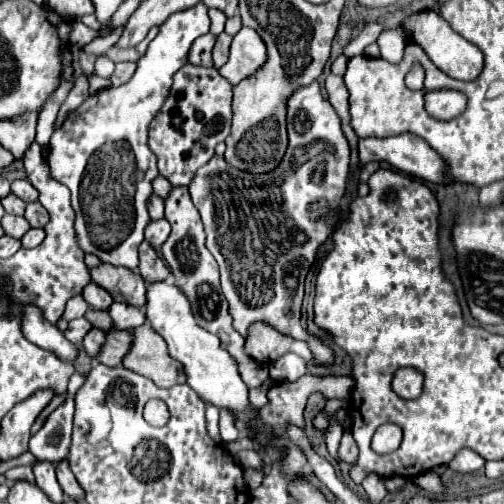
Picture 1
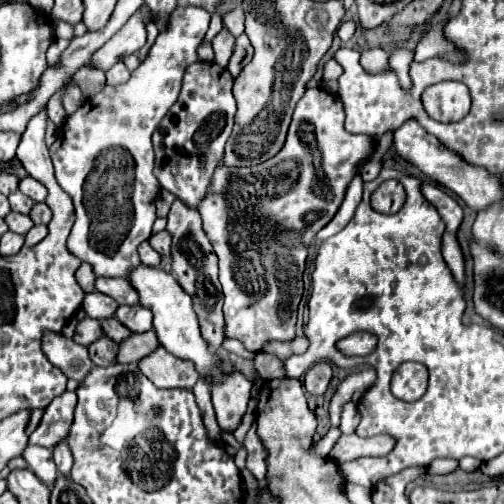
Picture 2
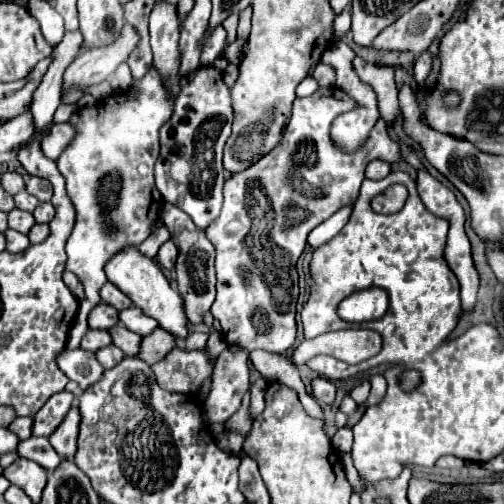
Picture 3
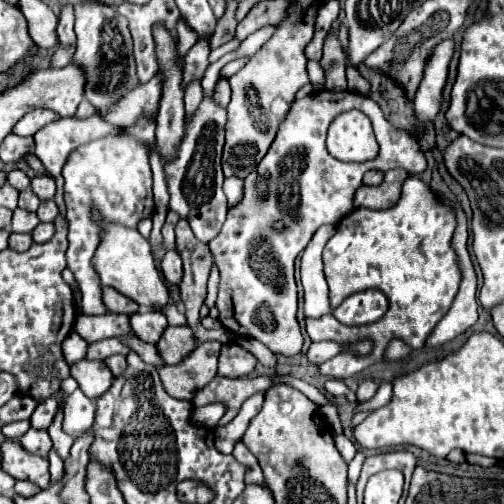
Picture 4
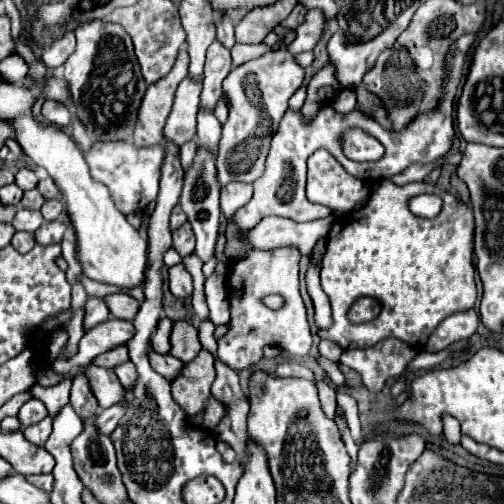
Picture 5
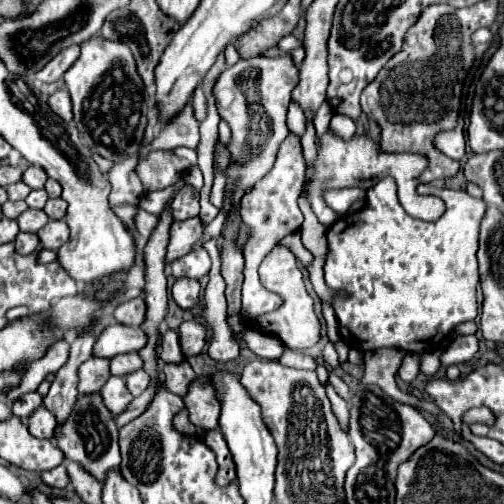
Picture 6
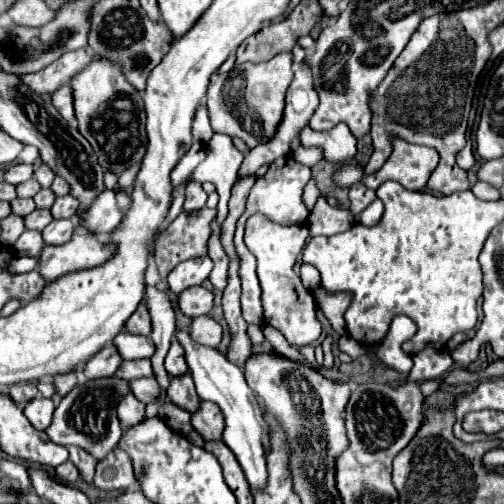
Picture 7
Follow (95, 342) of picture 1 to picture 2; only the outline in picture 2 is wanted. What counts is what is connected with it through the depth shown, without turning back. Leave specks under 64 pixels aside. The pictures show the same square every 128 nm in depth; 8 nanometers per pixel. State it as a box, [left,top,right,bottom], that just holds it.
[88,336,118,366]

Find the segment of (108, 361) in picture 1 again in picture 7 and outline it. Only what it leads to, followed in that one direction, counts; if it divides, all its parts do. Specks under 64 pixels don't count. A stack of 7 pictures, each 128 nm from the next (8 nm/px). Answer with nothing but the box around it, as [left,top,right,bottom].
[190,316,222,348]

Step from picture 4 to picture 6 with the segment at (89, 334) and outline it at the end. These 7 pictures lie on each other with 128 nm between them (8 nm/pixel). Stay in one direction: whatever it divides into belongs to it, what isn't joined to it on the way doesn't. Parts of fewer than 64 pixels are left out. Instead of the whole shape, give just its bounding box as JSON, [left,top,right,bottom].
[94,324,148,358]

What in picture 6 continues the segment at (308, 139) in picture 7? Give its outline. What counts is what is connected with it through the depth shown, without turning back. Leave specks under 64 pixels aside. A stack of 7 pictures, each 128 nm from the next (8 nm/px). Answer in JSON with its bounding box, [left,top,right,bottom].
[288,104,356,140]

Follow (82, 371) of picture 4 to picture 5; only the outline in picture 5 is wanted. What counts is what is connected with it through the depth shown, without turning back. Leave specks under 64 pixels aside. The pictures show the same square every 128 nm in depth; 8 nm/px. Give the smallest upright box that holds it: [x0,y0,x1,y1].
[92,366,124,408]

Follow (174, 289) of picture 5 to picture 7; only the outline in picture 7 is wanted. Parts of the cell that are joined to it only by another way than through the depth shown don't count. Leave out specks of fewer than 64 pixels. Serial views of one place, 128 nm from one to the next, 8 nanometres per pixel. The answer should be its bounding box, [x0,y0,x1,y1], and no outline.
[178,286,214,318]

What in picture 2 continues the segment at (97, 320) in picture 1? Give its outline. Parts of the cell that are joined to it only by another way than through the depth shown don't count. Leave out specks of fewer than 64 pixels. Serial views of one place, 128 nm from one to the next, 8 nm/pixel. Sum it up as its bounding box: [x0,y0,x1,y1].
[102,318,132,344]

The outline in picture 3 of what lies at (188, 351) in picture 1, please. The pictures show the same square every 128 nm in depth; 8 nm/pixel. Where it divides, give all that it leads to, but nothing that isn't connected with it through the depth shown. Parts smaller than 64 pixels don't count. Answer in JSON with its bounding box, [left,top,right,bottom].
[104,246,190,340]

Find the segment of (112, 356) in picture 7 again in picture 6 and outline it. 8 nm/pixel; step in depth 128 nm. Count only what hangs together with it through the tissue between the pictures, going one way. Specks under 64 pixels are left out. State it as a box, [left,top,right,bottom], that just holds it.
[78,356,110,392]

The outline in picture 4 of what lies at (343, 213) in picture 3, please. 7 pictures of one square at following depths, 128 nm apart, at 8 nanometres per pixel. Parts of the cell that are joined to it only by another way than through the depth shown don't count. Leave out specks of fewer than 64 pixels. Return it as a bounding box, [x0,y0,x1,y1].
[302,226,336,318]

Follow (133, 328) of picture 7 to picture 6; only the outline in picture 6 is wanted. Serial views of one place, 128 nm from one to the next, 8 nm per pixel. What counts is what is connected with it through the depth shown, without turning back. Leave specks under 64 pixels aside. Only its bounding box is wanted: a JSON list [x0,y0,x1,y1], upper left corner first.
[114,298,146,326]

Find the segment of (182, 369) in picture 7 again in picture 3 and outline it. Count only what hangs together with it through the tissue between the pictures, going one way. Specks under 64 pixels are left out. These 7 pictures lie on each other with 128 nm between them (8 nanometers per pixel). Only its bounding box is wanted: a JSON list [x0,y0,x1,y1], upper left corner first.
[120,306,158,336]

